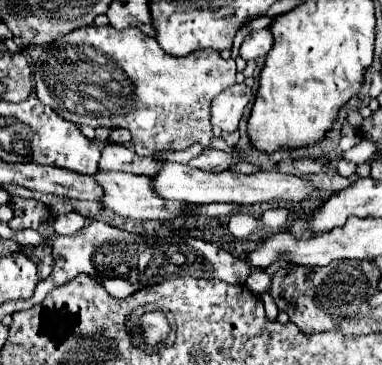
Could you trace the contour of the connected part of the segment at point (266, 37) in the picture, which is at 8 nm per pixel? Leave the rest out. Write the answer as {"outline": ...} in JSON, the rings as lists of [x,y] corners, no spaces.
{"outline":[[[267,29],[251,31],[251,33],[243,39],[239,55],[241,55],[245,61],[249,61],[249,59],[265,57],[271,47],[273,47],[273,35],[271,35]]]}

